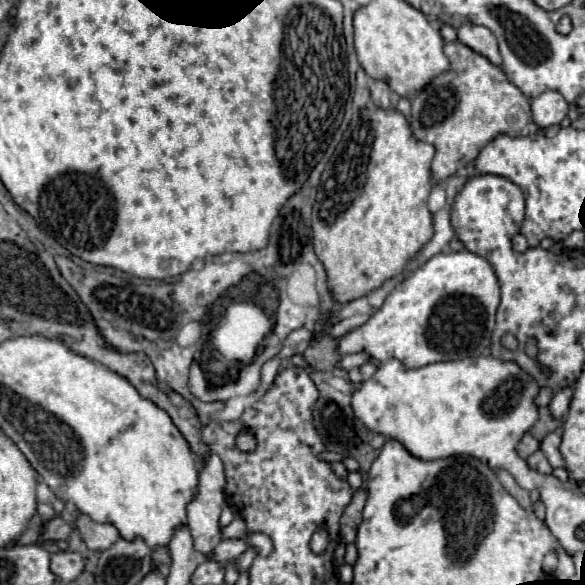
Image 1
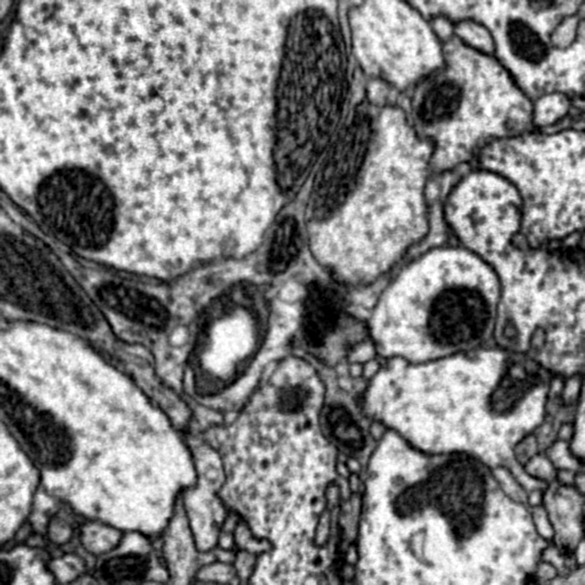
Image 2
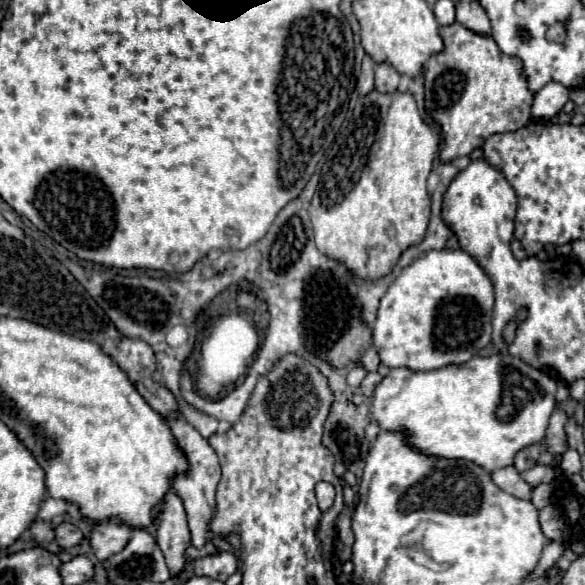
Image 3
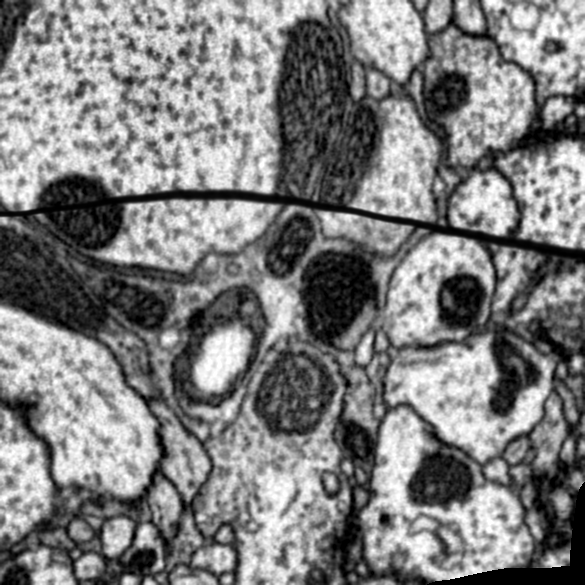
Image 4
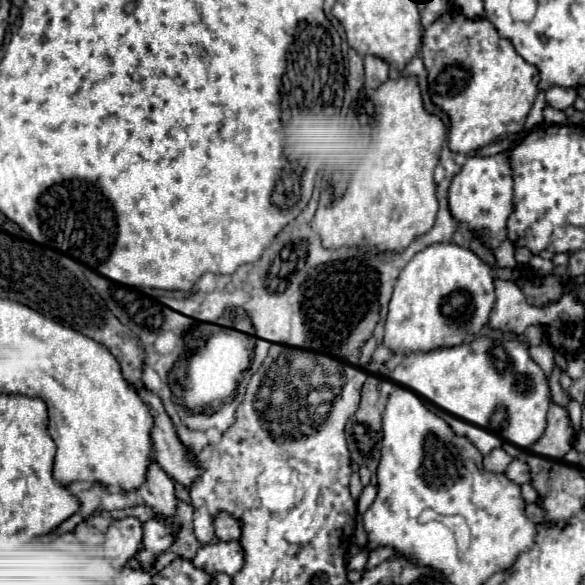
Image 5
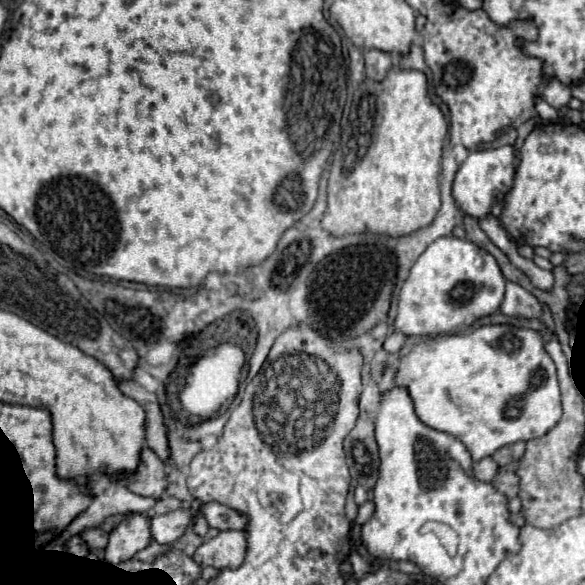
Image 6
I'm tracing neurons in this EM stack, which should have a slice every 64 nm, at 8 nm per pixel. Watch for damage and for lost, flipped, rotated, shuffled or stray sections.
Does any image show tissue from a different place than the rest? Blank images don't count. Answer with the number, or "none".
none

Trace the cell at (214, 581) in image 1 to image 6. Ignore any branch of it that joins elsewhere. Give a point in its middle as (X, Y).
(226, 552)

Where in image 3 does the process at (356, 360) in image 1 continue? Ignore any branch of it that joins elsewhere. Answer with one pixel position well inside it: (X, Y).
(369, 362)

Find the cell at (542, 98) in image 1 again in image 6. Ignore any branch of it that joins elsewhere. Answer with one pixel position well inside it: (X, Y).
(556, 94)

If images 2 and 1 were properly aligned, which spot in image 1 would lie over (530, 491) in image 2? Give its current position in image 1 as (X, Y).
(529, 490)

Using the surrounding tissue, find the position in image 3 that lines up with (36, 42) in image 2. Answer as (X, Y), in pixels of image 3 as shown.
(25, 43)

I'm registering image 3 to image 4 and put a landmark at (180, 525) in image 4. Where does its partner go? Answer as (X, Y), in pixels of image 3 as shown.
(184, 531)

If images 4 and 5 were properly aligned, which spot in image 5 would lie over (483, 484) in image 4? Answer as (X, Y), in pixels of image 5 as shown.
(488, 476)

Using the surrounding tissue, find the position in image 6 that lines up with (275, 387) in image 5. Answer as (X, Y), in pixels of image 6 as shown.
(273, 393)

